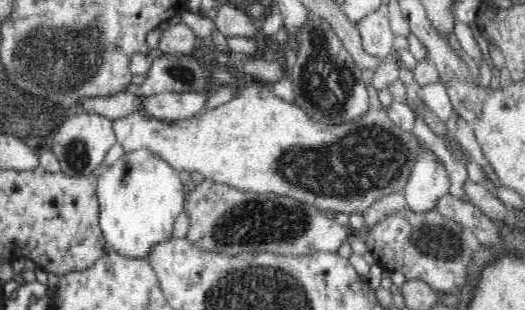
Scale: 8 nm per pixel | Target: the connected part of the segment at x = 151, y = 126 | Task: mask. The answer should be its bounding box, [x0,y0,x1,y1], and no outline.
[112,80,422,217]

